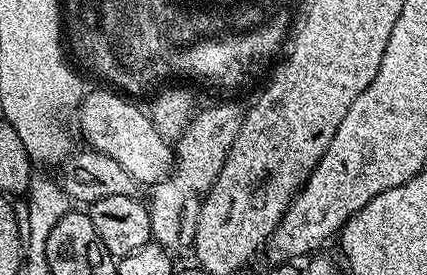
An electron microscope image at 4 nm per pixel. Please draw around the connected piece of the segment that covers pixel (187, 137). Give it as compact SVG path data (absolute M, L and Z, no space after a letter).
M217 103L214 107L203 108L202 111L200 108L190 119L185 132L176 140L172 171L166 179L152 184L150 191L153 192L147 198L152 242L163 248L173 249L180 241L181 230L185 227L185 211L192 212L219 177L219 169L223 169L223 161L244 120L245 111L237 103Z

